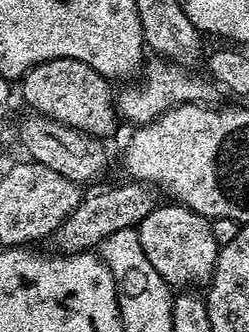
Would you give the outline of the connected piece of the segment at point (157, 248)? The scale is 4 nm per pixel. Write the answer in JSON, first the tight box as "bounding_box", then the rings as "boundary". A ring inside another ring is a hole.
{"bounding_box":[136,203,219,287],"boundary":[[[162,203],[136,227],[140,247],[148,255],[148,263],[160,271],[160,275],[171,287],[198,287],[198,284],[209,282],[214,275],[219,245],[212,239],[210,221],[193,213],[186,205]]]}

